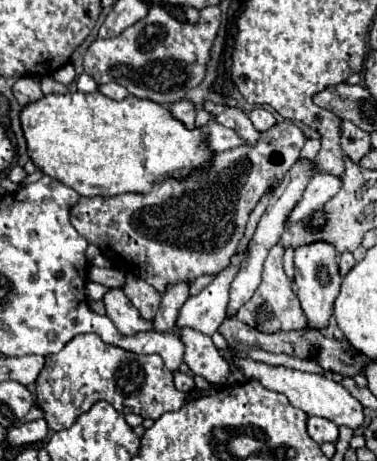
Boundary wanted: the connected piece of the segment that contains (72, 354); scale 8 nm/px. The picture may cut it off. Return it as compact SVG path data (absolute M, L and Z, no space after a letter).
M80 334L58 354L46 356L46 364L36 380L36 392L44 420L54 432L70 428L76 418L88 412L98 400L110 402L118 412L134 412L150 420L158 420L164 412L176 412L186 402L186 394L174 388L172 372L158 354L138 356L104 344L96 334Z

